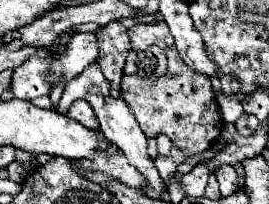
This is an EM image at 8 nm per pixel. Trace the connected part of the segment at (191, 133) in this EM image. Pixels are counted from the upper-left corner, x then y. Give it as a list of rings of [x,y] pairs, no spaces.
[[[152,22],[152,24],[136,24],[128,30],[132,49],[136,52],[147,51],[148,46],[165,42],[164,50],[168,58],[168,70],[160,78],[140,78],[140,76],[122,76],[122,98],[130,106],[132,114],[136,116],[142,132],[146,136],[166,134],[174,146],[184,150],[188,156],[196,156],[208,150],[222,134],[222,118],[218,112],[218,102],[214,98],[210,78],[188,68],[186,62],[180,58],[174,38],[168,30],[166,22]]]

